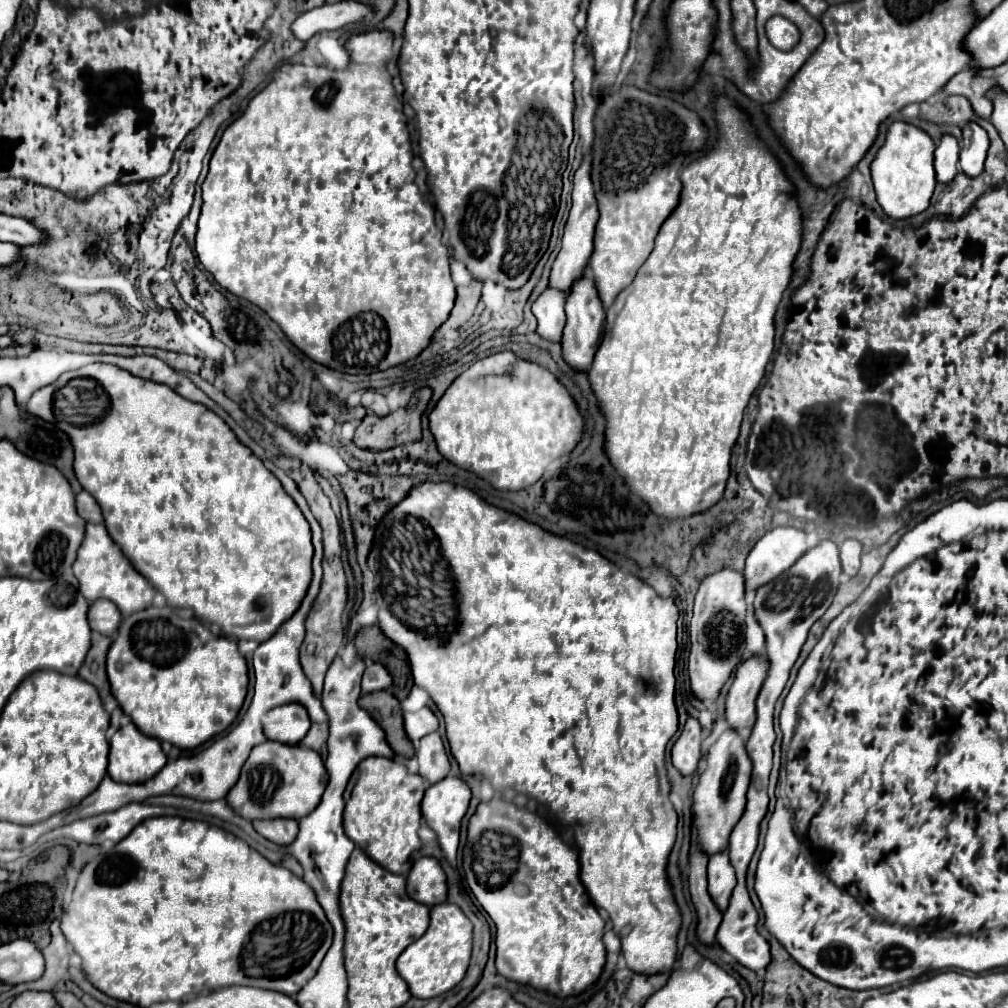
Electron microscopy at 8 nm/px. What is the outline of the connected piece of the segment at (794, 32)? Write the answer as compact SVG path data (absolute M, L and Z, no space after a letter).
M781 16L769 18L765 30L767 30L769 42L779 50L791 50L799 38L797 26L793 26L793 22L789 22L787 18L781 18Z

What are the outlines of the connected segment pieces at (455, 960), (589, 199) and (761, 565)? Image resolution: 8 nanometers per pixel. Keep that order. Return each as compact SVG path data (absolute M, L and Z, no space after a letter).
M443 902L433 906L429 914L431 922L425 934L417 938L417 942L409 944L409 948L397 958L397 972L407 982L411 994L417 998L435 998L451 990L465 976L471 958L473 926L463 910L455 904Z
M587 156L581 168L575 172L575 186L573 186L573 208L569 212L565 234L563 234L563 246L561 252L553 264L551 270L551 286L557 286L557 290L571 290L571 284L585 272L585 266L589 262L589 256L593 252L593 236L595 236L595 224L597 224L597 200L593 198L593 184L589 178L589 166L591 158Z
M773 528L769 530L751 550L751 554L747 556L747 564L745 564L745 586L751 590L757 590L759 586L763 586L763 582L771 582L773 578L777 578L779 574L783 574L785 570L789 570L811 546L807 544L805 532L797 530L797 528Z

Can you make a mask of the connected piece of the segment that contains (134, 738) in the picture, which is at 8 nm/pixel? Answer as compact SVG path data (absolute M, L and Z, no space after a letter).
M135 724L119 728L109 744L111 768L107 768L107 774L115 782L145 782L145 778L153 778L153 774L157 774L167 762L159 740L141 734Z

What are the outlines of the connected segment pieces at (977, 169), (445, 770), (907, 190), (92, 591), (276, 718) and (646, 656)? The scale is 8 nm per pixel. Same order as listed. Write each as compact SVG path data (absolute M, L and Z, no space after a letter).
M975 122L965 124L963 126L963 150L959 156L963 174L967 174L969 178L977 178L983 172L987 148L989 148L987 132Z
M437 732L421 738L417 760L419 760L419 774L427 786L443 780L449 774L449 758Z
M893 122L889 126L885 144L871 164L875 196L889 218L905 220L927 210L937 184L933 174L933 150L933 140L921 128L907 122Z
M87 524L85 526L85 540L77 552L77 560L73 564L73 574L79 580L81 594L93 602L97 598L107 598L123 614L131 614L133 610L143 610L145 606L151 606L155 590L125 562L125 554L121 554L121 548L109 538L103 524Z
M293 702L265 712L261 718L261 726L269 740L281 744L299 744L305 738L311 722L307 710L301 704Z
M423 482L411 488L407 498L393 506L377 524L367 564L375 576L379 628L391 642L407 652L415 686L423 688L443 714L451 754L459 762L461 772L487 778L497 792L515 788L517 792L547 804L565 826L571 826L579 850L581 882L593 904L609 912L613 930L621 940L621 952L627 966L639 974L673 970L677 960L677 932L681 926L681 914L673 894L669 894L669 882L665 882L665 862L677 834L677 812L669 800L665 746L677 732L673 668L677 652L675 636L679 610L675 600L661 598L641 578L623 574L619 566L601 556L597 550L577 546L567 538L547 532L513 512L485 502L473 490L455 486L451 482Z

